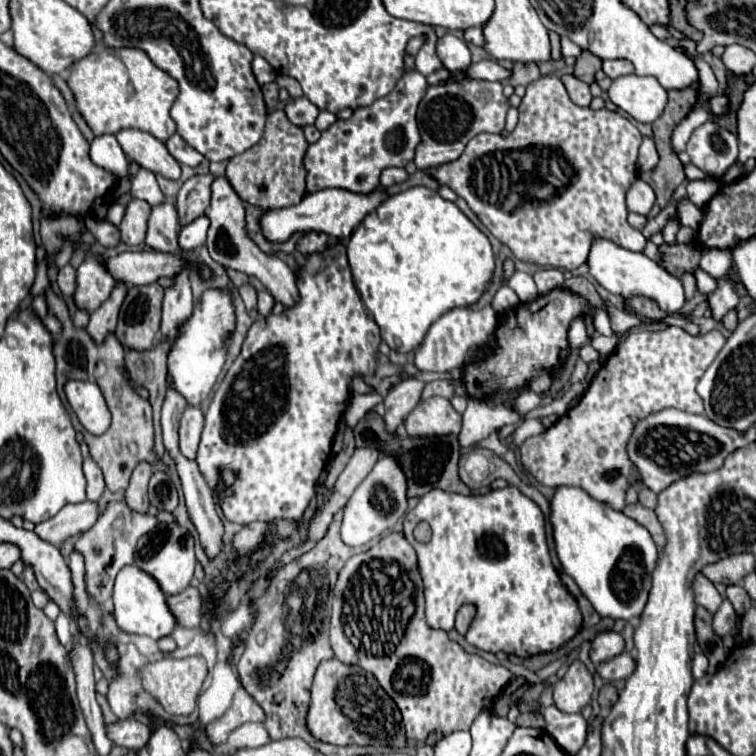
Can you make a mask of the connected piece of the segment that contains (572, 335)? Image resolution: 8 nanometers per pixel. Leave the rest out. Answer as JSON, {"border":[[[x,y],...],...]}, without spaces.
{"border":[[[579,318],[573,322],[571,330],[569,330],[569,344],[571,348],[581,348],[585,344],[591,344],[591,336],[585,330],[585,322]]]}

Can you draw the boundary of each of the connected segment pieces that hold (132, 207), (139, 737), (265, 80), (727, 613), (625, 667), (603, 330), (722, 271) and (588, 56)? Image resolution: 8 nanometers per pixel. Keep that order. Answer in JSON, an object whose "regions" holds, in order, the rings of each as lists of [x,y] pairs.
{"regions":[[[[133,198],[127,204],[127,212],[123,216],[123,222],[119,224],[121,230],[121,240],[127,246],[137,246],[143,244],[145,232],[147,232],[147,220],[151,214],[151,206],[145,200]]],[[[125,718],[115,724],[107,724],[107,738],[113,744],[131,750],[139,750],[141,746],[145,746],[145,742],[149,742],[149,734],[149,726],[139,722],[137,718]]],[[[255,56],[253,58],[253,74],[257,78],[257,82],[263,86],[263,84],[269,84],[275,80],[275,70],[269,66],[269,62],[265,62],[265,58],[261,56]]],[[[725,598],[723,604],[719,606],[719,610],[715,612],[715,618],[713,618],[713,628],[717,630],[719,636],[727,636],[735,626],[735,610],[731,606],[731,602]]],[[[621,652],[617,654],[617,658],[611,658],[609,662],[603,662],[597,672],[601,678],[613,682],[613,680],[623,680],[627,678],[631,672],[635,670],[635,660],[631,658],[631,654],[627,652]]],[[[597,310],[595,318],[593,318],[593,324],[595,324],[595,330],[603,336],[611,336],[613,334],[613,328],[611,328],[611,322],[609,322],[609,316],[605,310]]],[[[705,250],[701,254],[701,268],[715,278],[727,278],[733,268],[733,256],[729,250]]],[[[583,50],[583,54],[577,58],[575,64],[575,76],[581,78],[583,82],[591,84],[595,80],[595,72],[601,68],[601,58],[597,58],[595,54],[591,54],[589,50]]]]}

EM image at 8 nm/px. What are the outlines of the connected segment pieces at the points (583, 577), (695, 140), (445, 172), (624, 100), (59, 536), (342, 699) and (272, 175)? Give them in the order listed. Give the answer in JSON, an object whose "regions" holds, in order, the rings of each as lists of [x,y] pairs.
{"regions":[[[[557,486],[549,502],[555,552],[565,574],[573,576],[599,616],[629,620],[639,616],[651,590],[651,574],[657,566],[657,546],[645,526],[595,500],[579,486]]],[[[707,120],[693,130],[687,142],[687,154],[707,176],[721,178],[721,174],[737,160],[737,136],[717,122]]],[[[541,76],[527,86],[519,104],[519,122],[511,134],[477,134],[467,142],[457,160],[425,168],[423,172],[461,196],[489,232],[509,246],[517,258],[537,266],[575,270],[585,264],[585,254],[589,254],[589,242],[593,242],[593,238],[609,238],[627,250],[643,252],[645,236],[627,224],[625,206],[625,194],[639,178],[639,144],[641,132],[627,118],[607,108],[593,110],[577,106],[557,76]]],[[[621,76],[609,88],[609,98],[637,122],[655,122],[667,106],[667,90],[653,76]]],[[[85,500],[79,504],[69,504],[63,506],[53,518],[39,522],[35,526],[35,534],[53,546],[59,546],[69,536],[89,530],[89,526],[93,526],[93,522],[97,520],[97,514],[99,506],[95,502]]],[[[337,658],[323,660],[315,672],[307,726],[317,740],[337,746],[345,744],[361,744],[361,746],[381,744],[395,748],[405,746],[405,728],[401,724],[401,712],[389,698],[389,694],[381,688],[377,678],[359,666],[347,666]]],[[[273,110],[267,116],[265,132],[261,140],[235,156],[227,164],[227,180],[237,192],[237,196],[261,210],[277,210],[301,202],[305,196],[305,168],[301,166],[303,154],[307,150],[307,140],[303,130],[289,122],[283,110]]]]}

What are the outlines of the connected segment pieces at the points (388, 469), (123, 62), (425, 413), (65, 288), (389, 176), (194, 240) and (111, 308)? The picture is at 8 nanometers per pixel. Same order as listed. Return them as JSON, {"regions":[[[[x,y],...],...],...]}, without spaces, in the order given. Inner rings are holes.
{"regions":[[[[385,454],[379,458],[375,468],[357,486],[357,490],[345,504],[341,522],[341,540],[347,546],[363,546],[369,540],[377,538],[381,532],[393,528],[405,512],[407,512],[407,476],[401,470],[397,456]]],[[[103,48],[91,52],[69,68],[67,84],[77,98],[77,110],[95,136],[137,128],[165,142],[165,138],[175,134],[175,122],[169,116],[169,108],[179,94],[179,84],[173,76],[157,68],[141,48]]],[[[429,398],[417,404],[417,408],[405,418],[407,434],[413,438],[431,438],[459,434],[461,416],[453,410],[447,398]]],[[[71,264],[63,266],[57,274],[57,284],[59,284],[59,290],[61,294],[67,298],[67,296],[73,296],[73,290],[75,290],[75,268]]],[[[385,168],[383,172],[381,172],[381,186],[383,188],[389,188],[389,186],[393,186],[393,184],[401,184],[403,180],[407,180],[407,172],[405,172],[405,168]]],[[[207,216],[195,218],[191,224],[181,228],[181,232],[179,232],[179,246],[185,252],[191,250],[191,248],[203,246],[205,244],[205,236],[207,236],[207,228],[209,228],[209,218]]],[[[115,286],[115,290],[111,292],[109,300],[91,314],[89,324],[87,324],[85,330],[93,338],[93,342],[101,344],[109,334],[115,332],[117,314],[119,314],[123,298],[125,298],[125,286]]]]}

